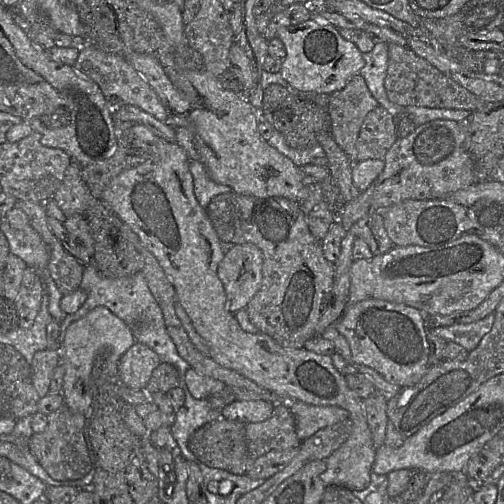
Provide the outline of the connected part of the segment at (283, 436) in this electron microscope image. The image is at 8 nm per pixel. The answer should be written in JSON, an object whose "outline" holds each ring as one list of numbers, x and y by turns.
{"outline":[[275,404,270,418,245,424,245,439,253,459,273,450,288,450,300,445,293,413,284,404]]}

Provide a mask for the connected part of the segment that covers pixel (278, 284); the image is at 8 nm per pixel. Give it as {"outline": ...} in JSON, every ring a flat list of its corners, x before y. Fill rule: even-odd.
{"outline":[[230,191,214,197,206,212,221,242,252,243,263,253,261,287,245,308,252,324,282,347,304,347,306,341,315,336,316,326,332,298,334,263,324,257,322,241,310,232,301,203,282,197,256,198]]}

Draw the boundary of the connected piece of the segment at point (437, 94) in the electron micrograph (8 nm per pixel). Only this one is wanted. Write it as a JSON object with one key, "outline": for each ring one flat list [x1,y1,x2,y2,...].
{"outline":[[394,43,388,44,388,67,384,86,388,99,402,107,418,106,474,112,488,104,439,71,428,61,417,56,407,46]]}

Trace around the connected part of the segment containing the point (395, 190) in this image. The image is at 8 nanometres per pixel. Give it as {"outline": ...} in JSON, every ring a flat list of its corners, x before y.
{"outline":[[433,120,398,138,384,157,384,169,374,181,371,211,384,209,401,201,440,199,479,181,471,155,463,149,463,134,453,120]]}

